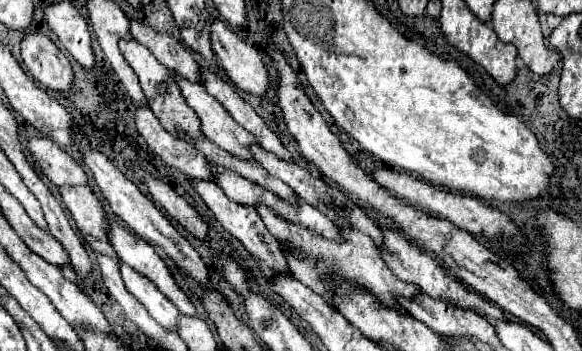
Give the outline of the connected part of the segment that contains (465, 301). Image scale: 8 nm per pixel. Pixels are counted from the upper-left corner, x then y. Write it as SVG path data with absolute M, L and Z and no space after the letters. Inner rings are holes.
M385 228L383 234L385 234L385 244L383 244L383 252L381 252L381 254L383 254L385 262L391 266L391 270L393 270L403 282L415 284L419 292L425 292L425 294L429 294L431 298L441 298L441 300L445 300L445 302L449 302L449 304L453 304L453 306L461 306L461 308L473 310L473 312L477 312L477 314L483 314L483 316L489 318L489 320L505 320L503 310L501 310L499 306L495 306L493 302L489 302L489 300L481 298L479 294L471 292L469 288L465 288L465 286L463 286L461 282L457 282L455 278L449 278L449 274L447 274L441 266L437 266L439 262L437 262L435 258L431 258L429 254L425 254L423 250L419 250L413 242L407 242L405 236L401 236L397 230Z

